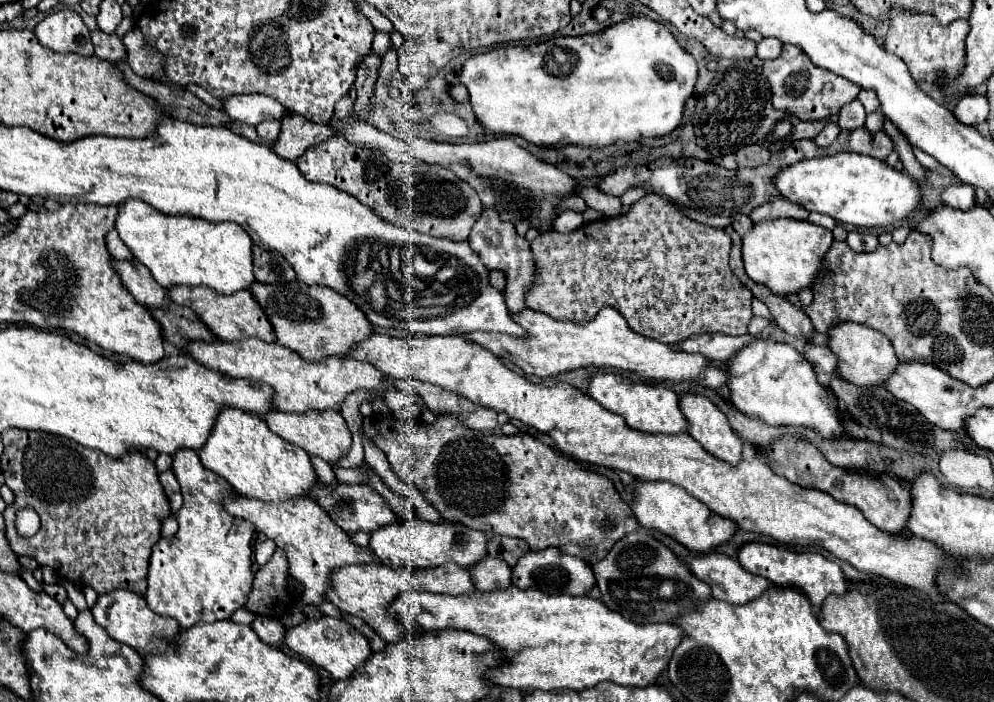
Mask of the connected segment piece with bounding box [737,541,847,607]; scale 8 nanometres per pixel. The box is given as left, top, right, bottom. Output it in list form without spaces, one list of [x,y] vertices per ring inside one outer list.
[[[745,543],[739,547],[737,551],[737,561],[741,563],[741,567],[753,575],[761,575],[765,579],[769,579],[771,583],[777,583],[781,587],[789,587],[789,589],[799,589],[803,591],[813,607],[819,607],[823,603],[823,599],[831,593],[843,595],[847,591],[847,583],[845,577],[839,569],[837,563],[825,559],[819,553],[795,553],[791,549],[783,549],[777,545],[769,545],[769,543]]]

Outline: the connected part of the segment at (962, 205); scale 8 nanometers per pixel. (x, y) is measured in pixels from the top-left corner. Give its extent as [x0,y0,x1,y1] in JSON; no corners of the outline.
[941,185,975,209]

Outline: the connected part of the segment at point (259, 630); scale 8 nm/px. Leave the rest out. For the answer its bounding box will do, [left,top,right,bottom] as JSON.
[251,615,285,645]

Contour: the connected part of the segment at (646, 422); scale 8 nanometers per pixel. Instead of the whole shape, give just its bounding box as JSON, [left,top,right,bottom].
[587,371,687,433]

